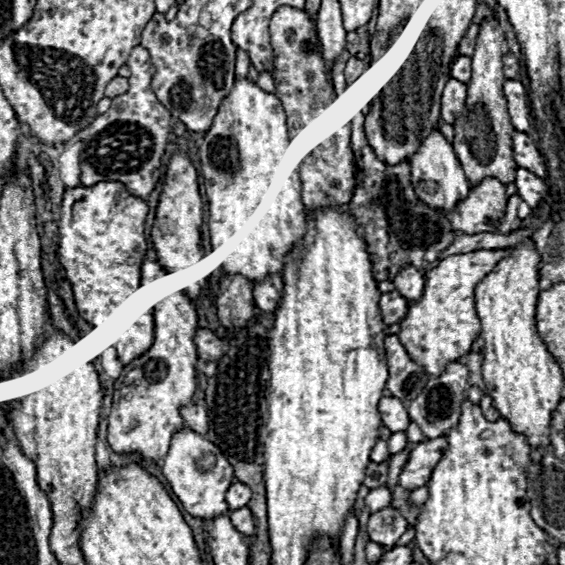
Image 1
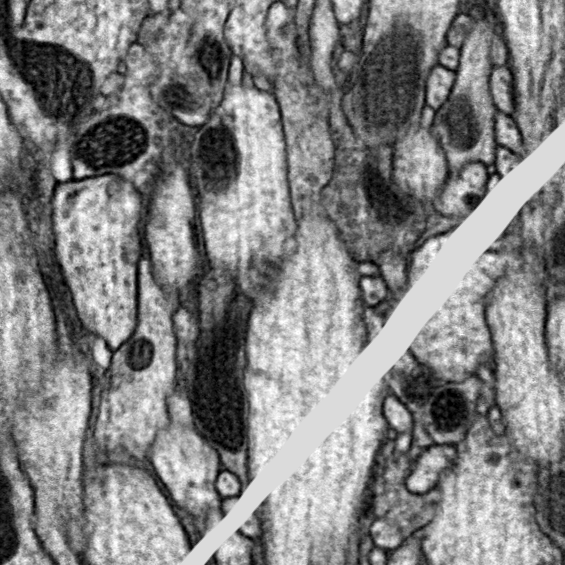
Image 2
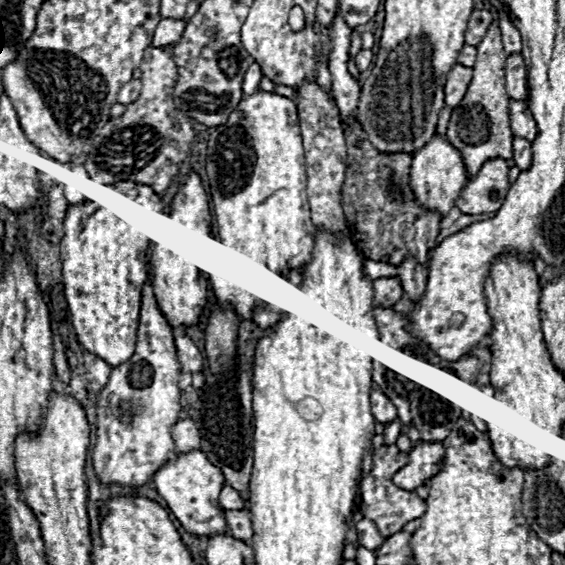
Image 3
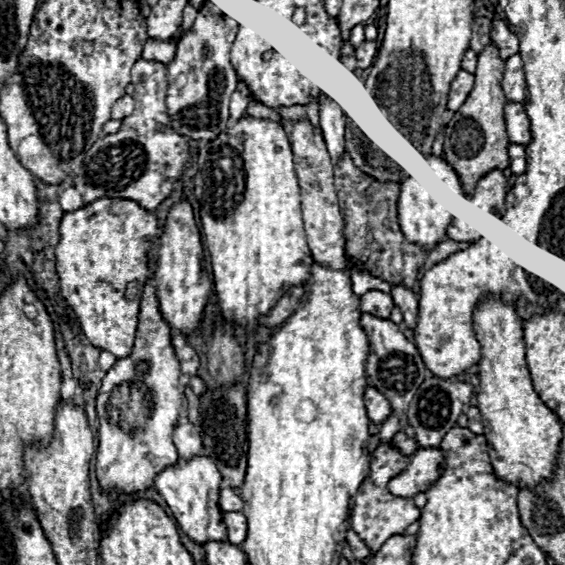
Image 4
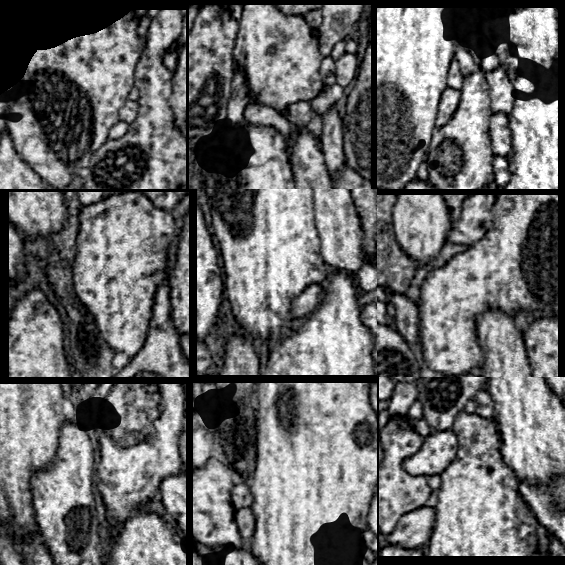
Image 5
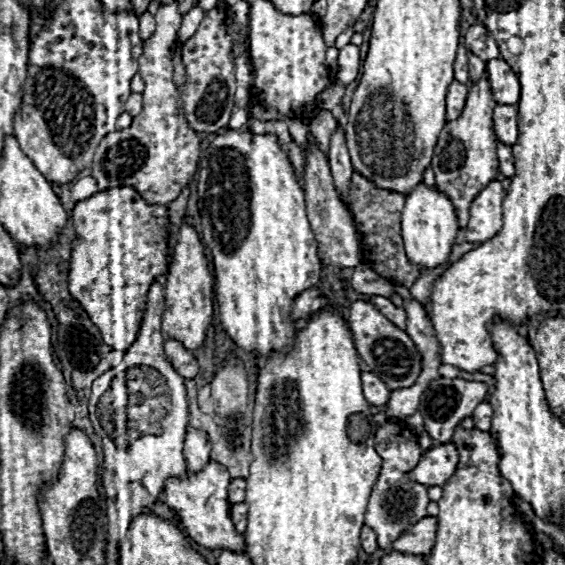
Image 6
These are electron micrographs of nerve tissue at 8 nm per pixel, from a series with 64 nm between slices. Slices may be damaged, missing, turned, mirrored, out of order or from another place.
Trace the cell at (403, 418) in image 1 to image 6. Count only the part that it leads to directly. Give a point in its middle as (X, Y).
(375, 392)

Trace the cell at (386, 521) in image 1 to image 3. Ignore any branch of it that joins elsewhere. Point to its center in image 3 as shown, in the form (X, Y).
(369, 538)

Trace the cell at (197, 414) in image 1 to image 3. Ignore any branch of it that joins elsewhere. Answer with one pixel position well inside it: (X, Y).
(185, 431)

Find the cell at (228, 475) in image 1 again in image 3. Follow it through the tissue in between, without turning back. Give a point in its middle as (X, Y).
(191, 486)

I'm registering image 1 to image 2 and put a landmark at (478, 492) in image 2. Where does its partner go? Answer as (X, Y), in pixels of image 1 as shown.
(473, 488)

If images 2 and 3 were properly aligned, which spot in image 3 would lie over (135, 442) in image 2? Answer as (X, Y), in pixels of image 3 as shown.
(137, 461)

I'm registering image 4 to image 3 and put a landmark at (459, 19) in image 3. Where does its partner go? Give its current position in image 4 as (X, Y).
(460, 22)

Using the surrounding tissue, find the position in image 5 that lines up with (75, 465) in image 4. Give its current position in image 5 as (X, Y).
(75, 468)

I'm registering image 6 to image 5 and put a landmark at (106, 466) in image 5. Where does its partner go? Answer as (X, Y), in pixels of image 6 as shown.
(109, 459)

